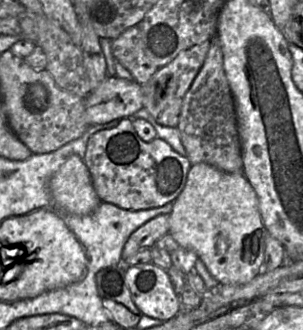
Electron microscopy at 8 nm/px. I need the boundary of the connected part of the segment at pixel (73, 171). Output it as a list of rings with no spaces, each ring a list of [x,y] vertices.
[[[76,154],[60,166],[48,188],[54,204],[73,215],[92,214],[101,203],[84,159]]]

